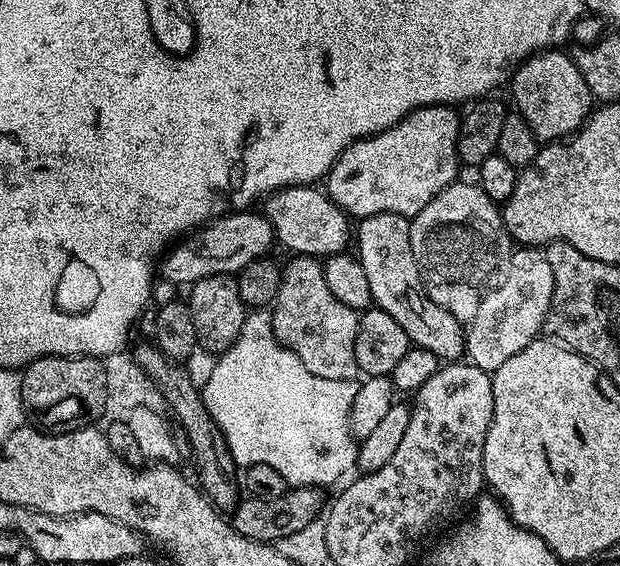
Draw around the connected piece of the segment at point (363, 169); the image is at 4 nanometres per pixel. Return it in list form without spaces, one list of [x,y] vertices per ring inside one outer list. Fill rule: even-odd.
[[[431,104],[425,108],[414,108],[409,116],[403,116],[392,128],[376,132],[356,140],[334,162],[326,177],[326,195],[352,218],[363,218],[370,214],[402,214],[409,218],[418,214],[446,186],[457,183],[456,176],[462,169],[457,144],[460,138],[462,116],[455,107],[446,104]]]

